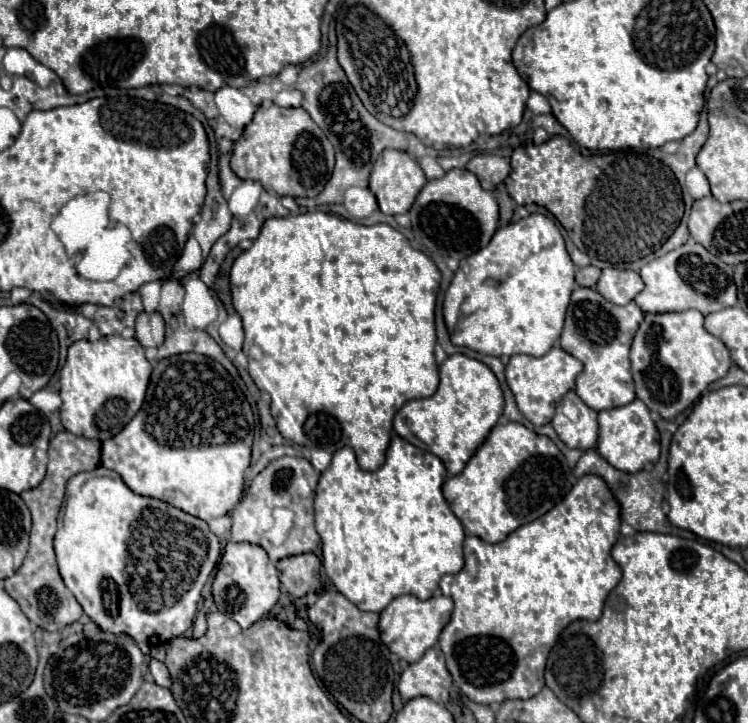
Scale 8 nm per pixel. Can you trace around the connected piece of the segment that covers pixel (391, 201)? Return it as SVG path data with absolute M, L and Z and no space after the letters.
M384 150L384 154L376 160L376 166L370 174L370 190L374 192L378 206L384 214L406 214L412 208L412 202L416 200L416 194L420 194L422 186L426 184L426 176L418 162L410 158L406 152L400 150Z

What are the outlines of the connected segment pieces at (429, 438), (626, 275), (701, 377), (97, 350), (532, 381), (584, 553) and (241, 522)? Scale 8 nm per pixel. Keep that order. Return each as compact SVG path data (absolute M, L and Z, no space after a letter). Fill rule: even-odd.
M452 354L440 364L440 386L436 394L406 402L394 418L394 432L414 446L436 454L444 462L448 474L456 476L498 424L502 410L504 396L494 372L474 358Z
M606 268L602 270L602 276L596 284L596 290L614 304L628 304L634 300L638 292L642 292L644 282L642 278L632 270L618 270L618 268Z
M698 310L646 314L630 348L636 398L664 420L674 420L680 412L694 406L700 394L716 380L724 378L732 358L724 342L704 328L704 316Z
M102 336L98 342L80 340L68 348L66 364L60 372L60 396L64 400L60 408L62 426L84 438L96 438L100 442L116 436L142 408L146 388L150 384L152 364L144 356L144 348L136 338L122 338L122 336Z
M554 346L542 358L534 358L534 356L526 356L526 354L512 356L508 366L506 366L506 380L508 380L510 390L516 396L518 410L534 426L542 426L542 424L548 424L552 420L556 404L562 400L562 396L566 392L570 392L574 388L576 378L582 370L584 370L584 364L580 360L576 360L572 354L562 350L560 346Z
M586 474L582 476L574 486L572 490L564 496L562 502L558 502L548 514L540 516L538 520L530 522L530 524L524 524L520 526L518 530L514 530L506 540L498 542L498 544L488 544L476 536L466 536L464 540L464 558L466 558L466 566L458 572L458 574L448 574L440 580L440 590L442 594L450 596L454 600L454 612L452 612L452 618L448 622L448 626L442 630L440 634L440 648L446 656L446 666L448 666L448 672L452 674L454 682L460 686L460 690L474 702L478 704L502 704L506 700L528 700L532 696L536 696L542 688L544 688L544 668L546 668L546 658L552 650L552 646L556 644L560 632L574 620L590 620L590 622L596 622L600 616L602 616L602 606L604 606L604 600L608 596L608 592L620 582L622 578L622 570L620 566L612 560L612 546L616 544L618 536L620 536L620 524L622 524L622 518L620 518L620 504L618 500L614 498L614 494L610 492L608 484L596 476L596 474Z
M284 456L274 462L270 462L250 484L248 494L240 500L240 504L234 508L232 516L232 542L250 542L258 544L266 550L272 562L278 562L286 556L306 554L314 552L320 544L320 536L314 528L314 492L318 484L318 474L312 468L312 464L306 458L292 458ZM270 516L276 517L276 522L268 533L268 537L262 536L266 528L266 520Z

